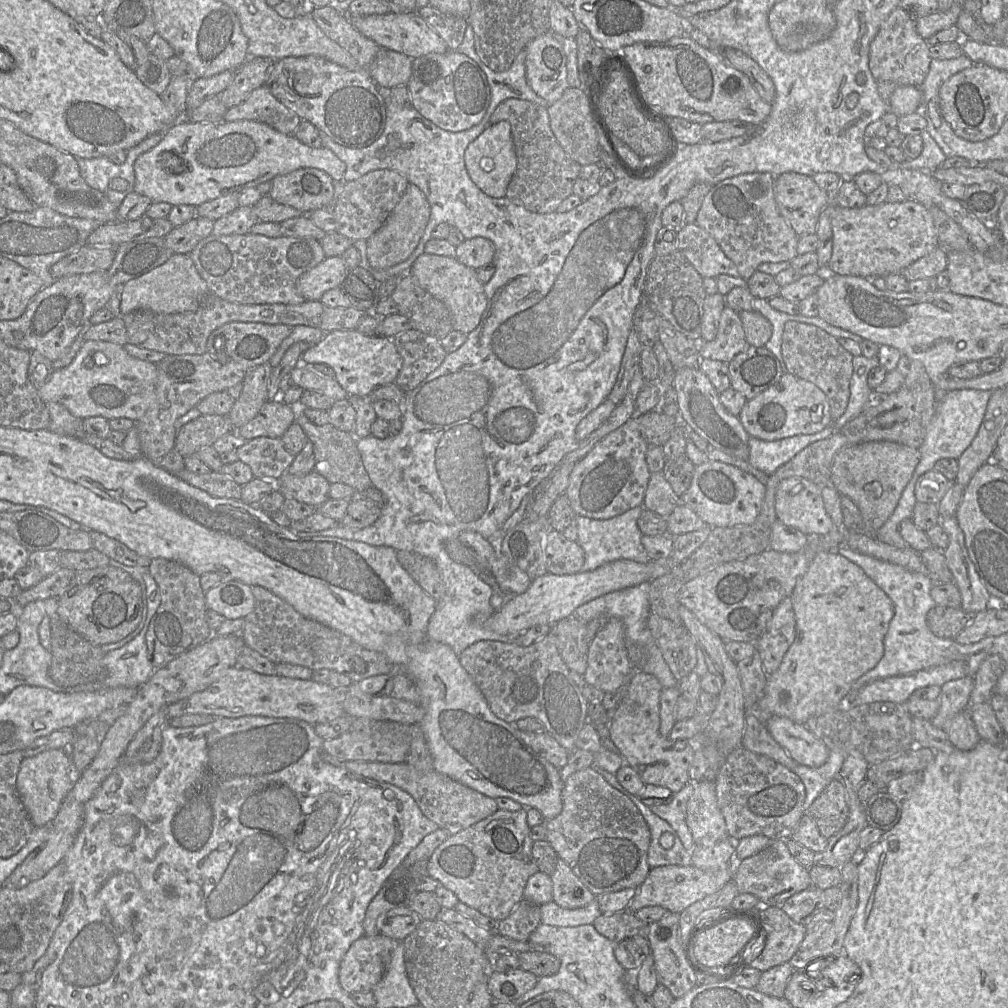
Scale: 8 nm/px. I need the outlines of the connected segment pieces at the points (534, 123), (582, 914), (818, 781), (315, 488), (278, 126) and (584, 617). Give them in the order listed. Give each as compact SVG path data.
M509 98L501 102L490 117L490 124L506 120L511 125L514 150L517 156L516 170L507 187L505 197L512 203L522 206L534 213L551 213L556 211L560 203L572 194L573 185L578 178L581 165L572 160L558 143L550 128L547 108L516 98Z
M595 899L588 905L577 909L565 909L557 905L553 900L540 906L541 924L573 927L592 924L600 915L598 900Z
M830 750L827 761L820 767L812 768L801 764L794 767L793 772L800 777L806 788L806 813L830 782L839 777L846 756L842 750Z
M313 471L303 476L292 475L285 472L275 484L276 489L279 490L285 498L298 500L314 508L317 508L329 499L330 482Z
M265 85L254 89L240 104L227 109L223 121L254 120L284 134L294 135L301 118L282 104Z
M643 582L636 586L609 592L580 605L571 616L585 624L595 618L619 618L625 627L626 648L633 669L655 676L663 689L666 689L678 686L679 682L673 677L648 628L648 616L650 614L649 588L650 583Z

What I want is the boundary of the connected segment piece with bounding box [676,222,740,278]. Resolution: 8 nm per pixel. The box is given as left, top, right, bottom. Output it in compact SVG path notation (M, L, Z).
M696 222L677 228L676 251L685 257L702 278L715 278L720 274L740 276L736 265L724 254L716 240Z

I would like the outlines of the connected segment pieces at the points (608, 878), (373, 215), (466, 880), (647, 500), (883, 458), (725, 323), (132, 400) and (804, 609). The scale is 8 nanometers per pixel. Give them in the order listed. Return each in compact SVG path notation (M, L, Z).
M587 767L571 774L562 789L563 807L555 818L544 821L545 840L580 881L596 896L638 888L650 866L649 827L635 804L612 787L596 770Z
M390 169L373 170L346 182L338 199L332 199L329 207L338 222L336 232L353 241L370 238L386 221L408 184L405 176Z
M525 807L517 811L497 809L468 828L450 835L427 860L427 874L451 890L460 902L496 921L505 919L523 899L529 877L539 870L531 852L533 841L526 812Z
M662 472L650 473L642 506L666 519L681 504Z
M870 441L870 442L863 442L860 444L855 444L855 445L851 445L851 446L847 446L843 449L841 449L836 456L833 459L832 462L832 467L831 467L831 477L830 477L830 484L841 494L844 496L847 496L848 498L850 498L855 505L858 507L858 509L861 512L862 518L863 518L863 528L860 531L850 531L850 532L862 532L865 534L871 534L873 535L874 533L876 533L876 531L881 528L886 521L891 517L891 515L893 514L899 500L900 497L902 495L903 490L905 489L906 485L908 484L908 482L910 481L913 472L916 468L916 466L918 465L920 461L920 451L919 449L916 448L911 448L908 446L905 446L903 444L899 444L896 442L891 442L891 441Z
M725 306L720 315L715 338L706 342L700 340L698 353L701 358L728 363L748 345L738 312Z
M84 341L73 361L62 369L53 370L50 379L38 389L43 402L57 402L64 405L72 415L85 419L102 416L108 420L129 418L133 421L142 417L155 399L157 381L155 363L140 360L128 354L123 346L108 341Z
M836 550L821 551L797 581L791 594L796 621L796 636L779 668L767 675L767 682L756 712L766 722L773 716L805 724L811 717L831 712L849 693L852 685L873 669L884 655L884 638L895 614L888 595L855 563Z

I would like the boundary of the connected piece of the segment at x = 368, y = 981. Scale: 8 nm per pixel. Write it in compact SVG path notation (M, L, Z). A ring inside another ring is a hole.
M381 934L354 941L340 962L341 987L347 993L372 992L382 979L398 942Z

